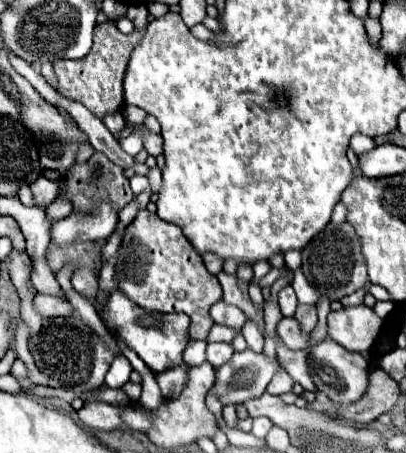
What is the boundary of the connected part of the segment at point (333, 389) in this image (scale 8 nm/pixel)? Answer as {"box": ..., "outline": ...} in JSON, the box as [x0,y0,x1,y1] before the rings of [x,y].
{"box":[308,337,368,403],"outline":[[[326,337],[324,341],[316,343],[308,351],[308,369],[310,377],[318,391],[326,393],[334,403],[352,403],[360,399],[368,385],[368,361],[364,355],[354,353]]]}

